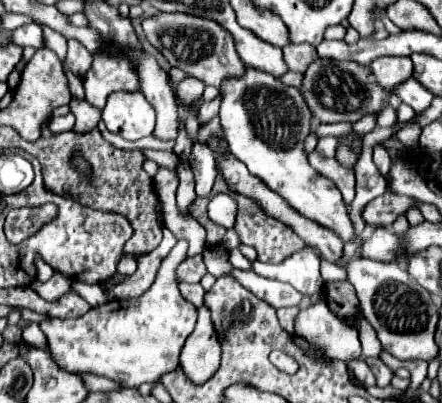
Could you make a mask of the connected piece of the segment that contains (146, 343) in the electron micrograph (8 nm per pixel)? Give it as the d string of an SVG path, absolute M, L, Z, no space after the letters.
M174 253L162 261L156 281L142 297L126 299L126 301L118 301L118 299L108 301L100 307L90 309L86 315L78 319L52 319L46 323L40 323L40 325L50 325L50 353L54 363L68 373L102 375L122 383L124 387L154 383L158 381L158 375L164 375L164 371L172 371L174 367L178 367L180 349L184 347L186 337L194 331L194 325L196 325L196 307L188 303L178 291L178 281L172 275L172 271L176 271L178 261L174 261L172 257L178 259Z

